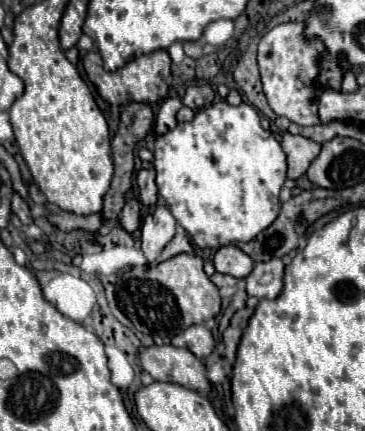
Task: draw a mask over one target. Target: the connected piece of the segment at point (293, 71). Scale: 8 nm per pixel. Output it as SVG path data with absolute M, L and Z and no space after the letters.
M303 22L279 24L261 38L257 60L259 60L259 70L261 70L263 94L267 96L267 102L277 116L285 116L299 126L321 124L321 118L317 114L317 100L319 100L321 90L313 86L319 74L319 62L325 56L325 52L327 48L323 46L319 38L305 36Z

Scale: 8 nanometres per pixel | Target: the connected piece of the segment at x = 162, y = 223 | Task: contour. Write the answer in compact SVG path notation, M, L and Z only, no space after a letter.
M157 208L153 214L147 214L141 224L141 242L143 254L149 262L153 262L161 250L175 236L175 218L169 208Z

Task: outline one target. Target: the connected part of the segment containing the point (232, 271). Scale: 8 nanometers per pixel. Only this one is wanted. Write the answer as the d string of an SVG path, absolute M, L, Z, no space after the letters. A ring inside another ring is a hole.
M237 246L219 248L215 252L213 264L215 264L217 272L229 274L233 278L245 278L253 270L253 260L249 256L245 256L245 252L241 252Z

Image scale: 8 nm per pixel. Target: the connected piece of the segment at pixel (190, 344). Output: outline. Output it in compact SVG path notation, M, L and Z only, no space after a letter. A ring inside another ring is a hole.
M203 324L189 326L185 332L177 334L177 336L171 340L171 344L191 350L199 360L205 360L205 358L213 352L213 348L215 348L213 334L211 334L209 328L205 328Z

